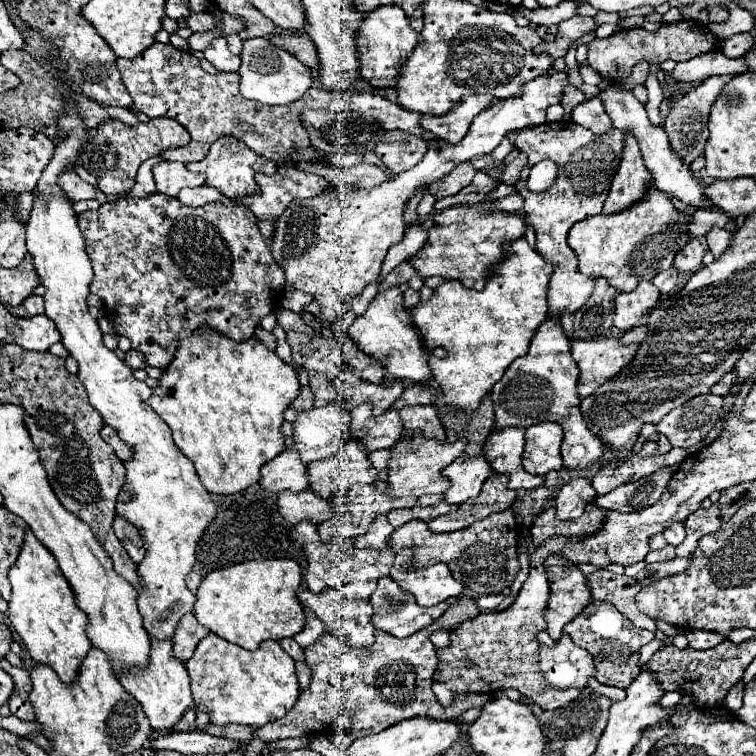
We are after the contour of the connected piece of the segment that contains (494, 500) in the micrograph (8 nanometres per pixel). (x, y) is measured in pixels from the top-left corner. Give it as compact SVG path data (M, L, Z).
M491 474L477 498L459 504L455 512L439 516L431 520L427 526L431 532L463 530L497 510L507 510L515 502L515 496L517 492L507 486L507 474Z

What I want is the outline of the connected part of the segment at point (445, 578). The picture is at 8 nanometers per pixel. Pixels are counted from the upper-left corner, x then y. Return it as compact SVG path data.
M401 550L395 556L395 562L391 566L391 578L399 582L403 590L409 590L415 596L417 604L431 608L451 596L461 596L465 586L451 576L447 564L433 564L423 570L405 570L403 564L409 554L411 550Z

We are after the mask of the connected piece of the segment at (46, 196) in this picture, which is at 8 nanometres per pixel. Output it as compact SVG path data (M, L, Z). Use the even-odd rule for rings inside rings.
M67 102L67 104L69 104L69 108L59 118L59 128L61 128L61 132L69 132L69 134L61 136L61 140L55 148L53 160L45 166L45 170L37 182L41 200L37 200L33 204L31 218L27 224L27 250L33 256L33 266L39 276L39 282L41 282L41 286L45 286L45 296L43 296L45 316L49 316L55 322L55 326L61 334L63 346L77 360L77 364L79 364L77 376L87 390L91 406L103 416L105 424L109 424L111 428L115 428L119 432L123 442L127 442L129 446L135 448L135 456L129 462L125 462L127 476L125 476L123 492L119 492L119 498L117 498L117 514L121 514L123 518L127 518L129 522L139 526L141 536L143 536L145 558L137 564L137 574L143 582L143 590L139 592L139 598L137 598L139 612L143 616L143 628L147 630L147 634L153 640L169 640L175 634L175 628L177 628L179 620L183 618L183 614L191 612L193 604L197 600L195 594L185 586L185 576L191 572L191 568L195 564L195 546L197 546L203 530L215 518L215 504L213 504L207 488L197 480L193 464L173 444L169 426L163 420L159 420L157 414L153 414L153 410L147 404L143 404L151 396L151 388L145 382L137 380L133 376L133 370L121 358L117 358L115 352L111 352L103 346L103 334L99 330L99 324L89 314L87 296L91 294L89 284L93 278L93 270L91 270L91 262L85 252L85 242L83 242L83 236L81 236L81 230L77 224L77 214L71 206L71 200L57 186L57 176L65 170L71 170L71 166L77 162L81 148L87 144L83 122L77 114L77 108L71 102Z

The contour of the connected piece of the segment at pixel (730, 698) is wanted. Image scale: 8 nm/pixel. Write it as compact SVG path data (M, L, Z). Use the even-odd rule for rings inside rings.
M737 682L731 690L729 690L729 694L725 696L725 706L729 708L729 710L739 710L741 706L743 706L743 690L745 690L745 684L743 682Z

